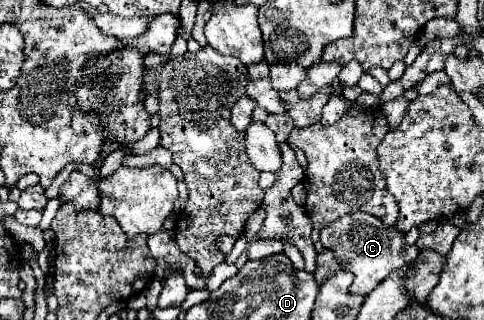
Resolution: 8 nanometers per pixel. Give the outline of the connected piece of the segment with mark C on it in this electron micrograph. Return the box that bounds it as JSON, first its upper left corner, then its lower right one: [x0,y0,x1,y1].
[322,213,418,297]

